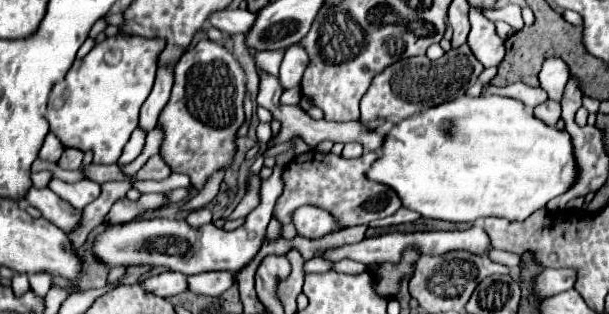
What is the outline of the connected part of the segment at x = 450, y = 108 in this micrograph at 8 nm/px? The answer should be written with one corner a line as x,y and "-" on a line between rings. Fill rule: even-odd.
480,95
452,99
396,123
386,133
378,159
366,171
366,177
394,189
402,205
420,213
420,217
470,223
486,217
524,221
536,209
546,207
550,199
564,193
572,185
574,173
576,165
568,131
544,125
518,99

